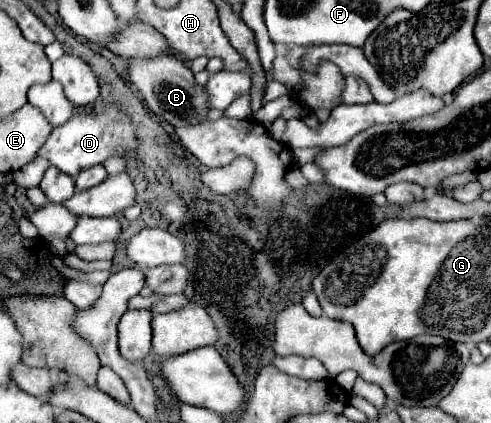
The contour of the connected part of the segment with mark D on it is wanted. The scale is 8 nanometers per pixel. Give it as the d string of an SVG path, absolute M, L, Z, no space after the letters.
M110 106L108 110L102 112L102 120L86 120L84 116L76 114L64 126L52 130L52 134L48 136L44 146L38 150L38 156L46 158L58 170L62 170L70 176L78 176L82 170L102 164L108 156L112 156L112 154L126 156L134 148L136 148L136 140L134 140L134 128L132 128L130 120L122 114L120 108Z

